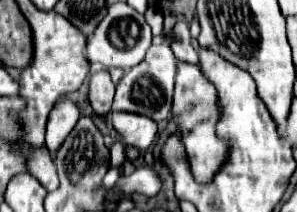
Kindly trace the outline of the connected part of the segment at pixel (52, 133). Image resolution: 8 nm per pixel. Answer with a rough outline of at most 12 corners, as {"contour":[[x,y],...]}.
{"contour":[[70,99],[50,111],[46,147],[52,157],[80,111]]}

